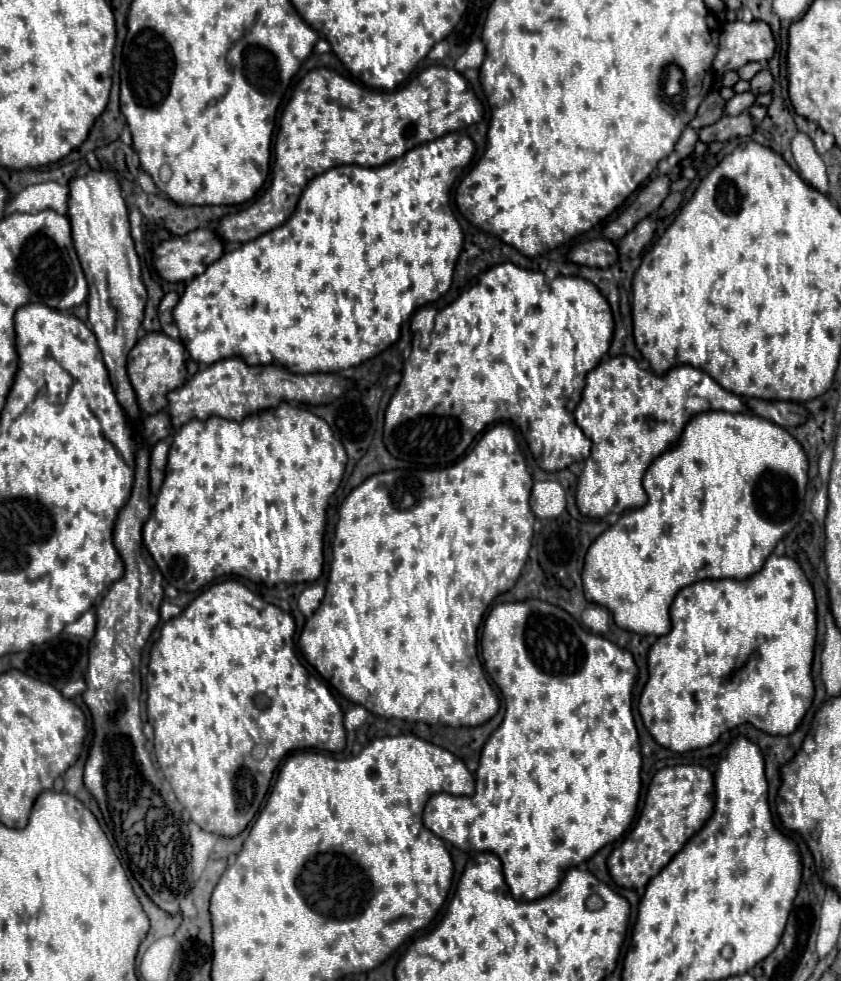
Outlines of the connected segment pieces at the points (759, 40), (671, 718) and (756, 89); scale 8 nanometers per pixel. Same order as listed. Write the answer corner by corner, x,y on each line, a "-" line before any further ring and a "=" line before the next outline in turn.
764,21
726,23
720,35
720,49
714,59
714,71
724,75
748,61
768,61
776,51
772,29
=
770,555
764,563
764,567
744,579
744,581
736,581
736,579
716,579
716,581
700,581
694,585
684,587
682,591
678,591
672,607
670,607
670,619
672,619
672,631
668,635
658,637
658,641
650,647
648,653
648,671
650,671
650,679
642,691
640,697
640,715
642,721
646,725
646,729
650,731
650,735
666,749
676,751
676,753
686,753
686,751
694,751
694,749
702,749
708,747
712,743
716,743
720,739
722,733
732,731
738,725
750,723
760,731
766,731
770,735
790,735
796,731
796,727
800,725
802,717
806,715
808,707
812,705
814,699
814,685
812,685
812,663
814,659
814,641
817,636
817,615
816,601
814,601
814,591
810,581
806,579
802,567
792,559
792,557
778,557
778,555
=
764,69
764,71
756,73
756,75
754,75
754,79
750,81
750,85
752,85
752,93
754,93
754,95
760,95
760,93
768,93
768,91
772,89
772,85
774,85
772,73
770,73
768,69

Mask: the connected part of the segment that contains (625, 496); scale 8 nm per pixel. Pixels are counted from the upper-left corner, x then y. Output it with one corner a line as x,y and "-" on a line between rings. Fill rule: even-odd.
616,355
604,359
596,369
588,373
582,399
574,411
574,419
578,427
592,441
592,453
586,459
576,489
576,505
580,513
588,517
604,517
608,513
624,513
642,507
648,501
648,495
642,487
642,477
644,471
648,469
648,463
652,463
664,451
672,449
680,441
680,435
688,425
688,421
704,411
746,413
748,407
742,401
742,397
726,391
708,373
696,367
688,367
688,365
672,367
664,377
658,377
652,371
640,369
638,363
628,355

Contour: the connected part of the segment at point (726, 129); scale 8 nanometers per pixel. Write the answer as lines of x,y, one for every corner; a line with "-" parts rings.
748,111
730,117
724,115
720,121
716,121
710,127
700,129
700,141
704,143
714,143
714,141
730,141
734,137
748,137
754,133
754,123

